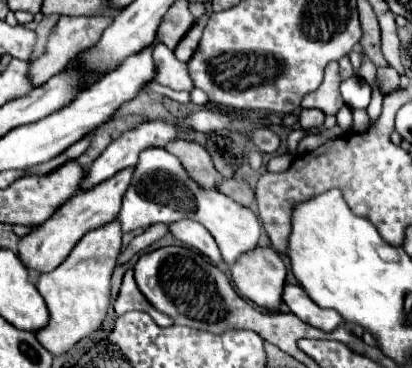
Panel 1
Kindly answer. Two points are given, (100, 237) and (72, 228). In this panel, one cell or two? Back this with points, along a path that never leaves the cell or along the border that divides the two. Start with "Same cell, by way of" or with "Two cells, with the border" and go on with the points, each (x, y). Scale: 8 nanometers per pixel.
Two cells, with the border (36, 276), (47, 272), (54, 272), (87, 232), (116, 219)

